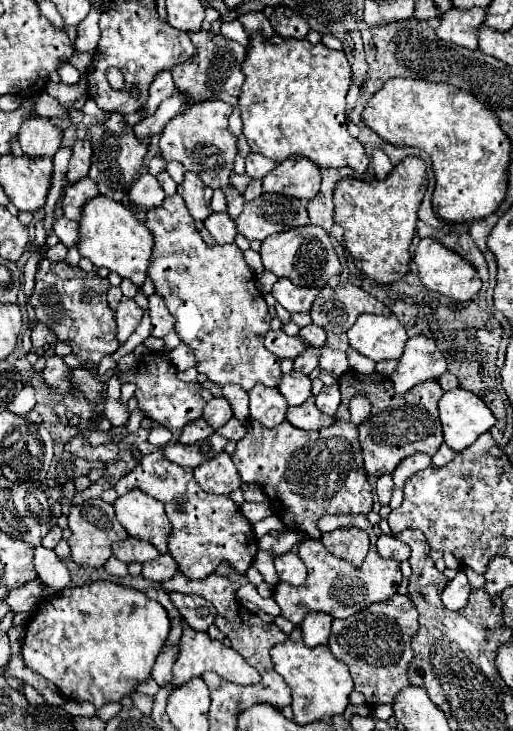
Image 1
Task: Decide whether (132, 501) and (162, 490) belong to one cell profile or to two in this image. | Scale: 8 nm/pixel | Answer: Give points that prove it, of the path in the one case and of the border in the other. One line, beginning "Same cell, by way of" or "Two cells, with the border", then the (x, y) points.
Two cells, with the border (122, 492), (140, 490), (163, 503), (171, 525), (167, 552)

